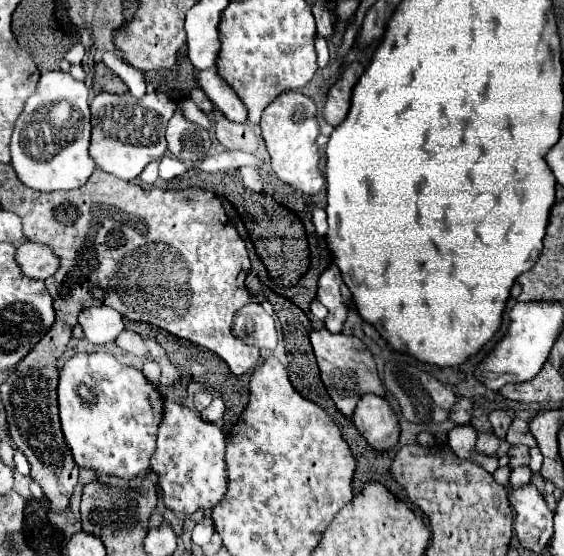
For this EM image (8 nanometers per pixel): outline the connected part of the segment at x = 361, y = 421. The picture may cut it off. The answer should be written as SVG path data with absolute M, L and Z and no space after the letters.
M364 393L354 409L352 421L362 433L362 437L378 451L390 449L398 441L400 435L398 419L388 401L380 395Z

